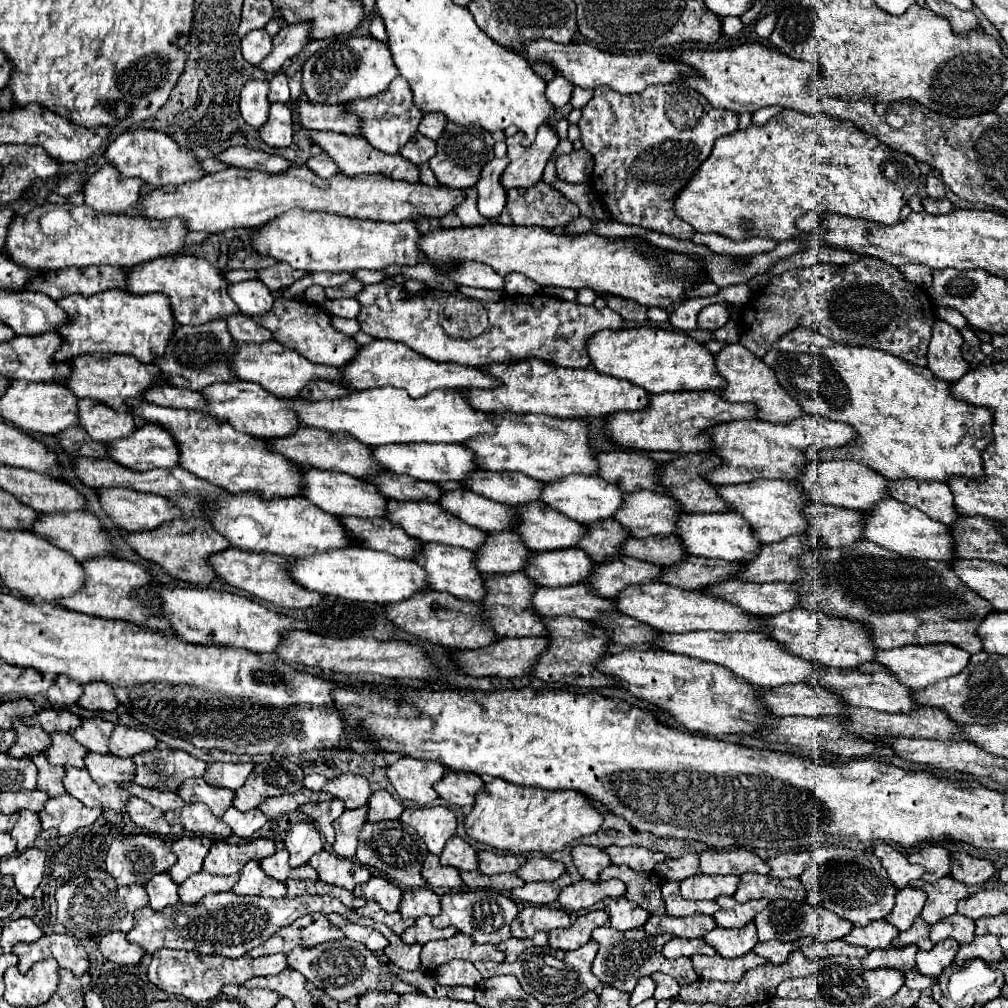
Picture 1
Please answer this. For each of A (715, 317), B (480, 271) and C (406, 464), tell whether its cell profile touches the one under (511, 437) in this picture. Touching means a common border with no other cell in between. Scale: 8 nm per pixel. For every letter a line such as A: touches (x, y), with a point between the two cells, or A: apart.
A: apart
B: apart
C: touches (471, 453)

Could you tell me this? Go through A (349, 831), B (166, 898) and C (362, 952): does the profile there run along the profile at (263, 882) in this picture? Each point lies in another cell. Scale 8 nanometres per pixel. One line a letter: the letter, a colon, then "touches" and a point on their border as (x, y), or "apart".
A: apart
B: apart
C: apart

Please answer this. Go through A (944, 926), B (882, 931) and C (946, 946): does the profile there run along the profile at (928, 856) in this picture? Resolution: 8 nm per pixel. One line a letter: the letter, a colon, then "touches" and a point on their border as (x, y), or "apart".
A: apart
B: apart
C: apart

